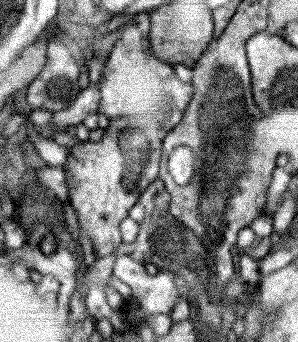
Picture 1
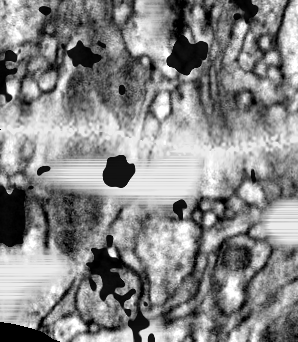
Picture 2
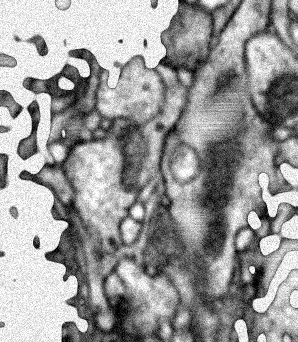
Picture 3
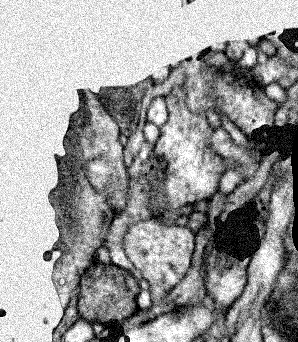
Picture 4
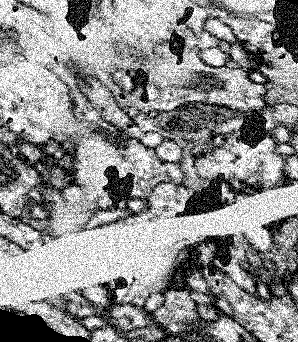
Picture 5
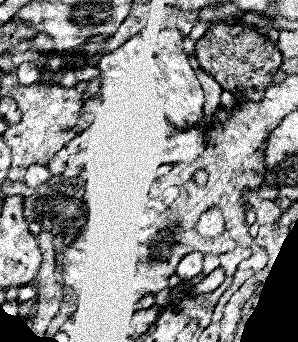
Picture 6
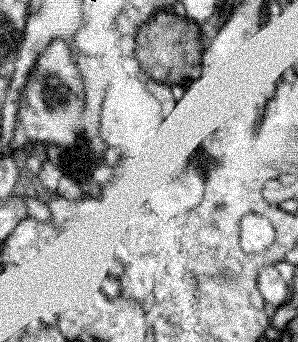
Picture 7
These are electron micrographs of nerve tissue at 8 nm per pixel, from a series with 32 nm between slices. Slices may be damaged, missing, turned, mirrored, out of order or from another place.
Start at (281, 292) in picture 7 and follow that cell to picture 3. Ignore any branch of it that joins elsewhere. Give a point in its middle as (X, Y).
(245, 238)

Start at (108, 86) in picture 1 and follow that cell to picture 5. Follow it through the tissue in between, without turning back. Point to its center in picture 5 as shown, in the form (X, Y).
(33, 103)

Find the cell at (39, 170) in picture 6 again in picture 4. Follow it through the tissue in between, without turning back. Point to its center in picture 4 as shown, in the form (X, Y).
(157, 113)

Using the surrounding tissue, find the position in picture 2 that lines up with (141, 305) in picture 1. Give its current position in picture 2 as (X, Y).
(160, 27)

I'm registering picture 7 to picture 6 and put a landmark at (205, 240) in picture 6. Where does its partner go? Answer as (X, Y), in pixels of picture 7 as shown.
(263, 253)

